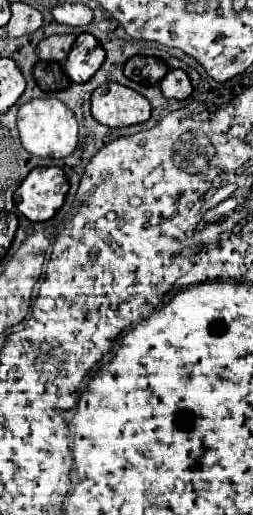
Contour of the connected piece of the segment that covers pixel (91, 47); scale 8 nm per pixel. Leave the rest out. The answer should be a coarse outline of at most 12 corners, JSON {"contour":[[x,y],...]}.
{"contour":[[81,33],[65,61],[65,73],[85,83],[105,61],[105,51]]}

